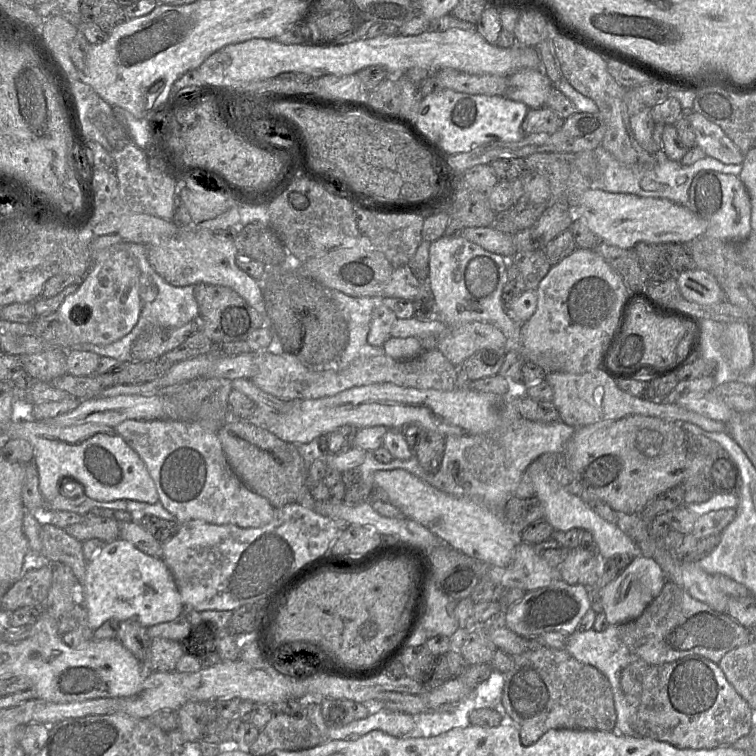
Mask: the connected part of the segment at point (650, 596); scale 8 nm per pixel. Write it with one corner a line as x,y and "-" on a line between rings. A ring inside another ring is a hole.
636,556
617,577
598,591
604,614
612,625
619,625
638,618
645,608
660,594
666,576
661,567
650,557

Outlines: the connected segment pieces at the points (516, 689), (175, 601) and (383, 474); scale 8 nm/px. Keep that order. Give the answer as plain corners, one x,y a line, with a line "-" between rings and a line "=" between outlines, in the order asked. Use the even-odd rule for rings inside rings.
542,647
526,650
514,657
512,668
503,674
504,685
501,711
507,721
519,730
520,742
528,746
550,729
613,731
616,711
611,686
607,678
595,667
576,660
566,649
=
121,538
105,543
95,556
87,561
85,580
78,592
87,610
88,624
92,630
110,619
119,622
133,620
146,628
152,627
174,620
181,614
183,607
173,575
163,559
149,556
138,550
131,542
=
394,469
377,471
374,474
374,485
387,493
390,500
389,502
398,507
401,515
426,527
430,532
436,535
443,544
471,558
494,566
505,567
512,562
517,544
522,542
520,541
521,533
516,533
512,530
505,516
497,515
494,511
477,500
457,498
449,495
429,485
406,470

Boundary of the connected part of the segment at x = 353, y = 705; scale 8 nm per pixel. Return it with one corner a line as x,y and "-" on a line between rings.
325,698
321,701
321,713
328,728
340,728
352,721
367,717
371,705
348,699

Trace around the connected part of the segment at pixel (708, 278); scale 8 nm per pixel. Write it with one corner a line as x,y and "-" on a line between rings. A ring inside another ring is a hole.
695,268
675,275
683,298
703,306
719,303
725,299
716,278
707,270

